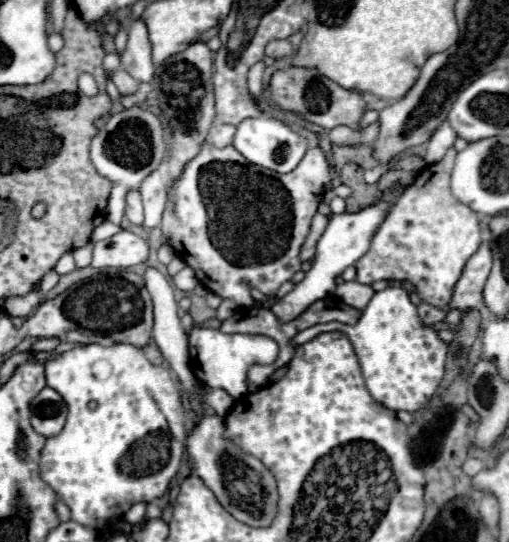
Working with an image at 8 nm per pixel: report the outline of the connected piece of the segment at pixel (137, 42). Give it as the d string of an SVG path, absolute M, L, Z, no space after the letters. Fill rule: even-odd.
M135 20L129 30L127 48L121 54L123 68L139 82L151 82L155 66L151 60L151 42L147 38L147 28L141 20Z

